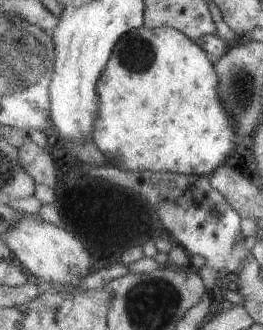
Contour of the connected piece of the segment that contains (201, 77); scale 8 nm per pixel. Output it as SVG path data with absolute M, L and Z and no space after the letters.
M167 26L155 29L141 27L123 36L115 46L111 60L109 60L98 84L103 108L101 108L102 120L98 124L98 131L95 132L94 142L101 152L109 158L111 166L125 171L151 171L155 173L167 171L189 176L211 176L219 166L223 166L227 161L227 156L237 148L237 144L233 140L235 138L233 124L231 124L233 118L229 116L227 106L223 104L223 96L219 96L219 72L215 70L215 63L213 58L196 41L191 40L183 32Z

